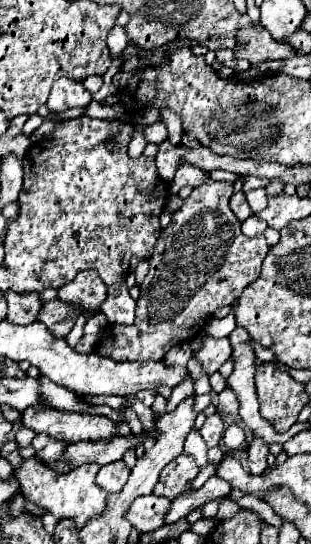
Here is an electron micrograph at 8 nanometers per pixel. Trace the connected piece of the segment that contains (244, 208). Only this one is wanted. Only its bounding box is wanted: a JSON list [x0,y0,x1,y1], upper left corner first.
[230,193,254,221]

